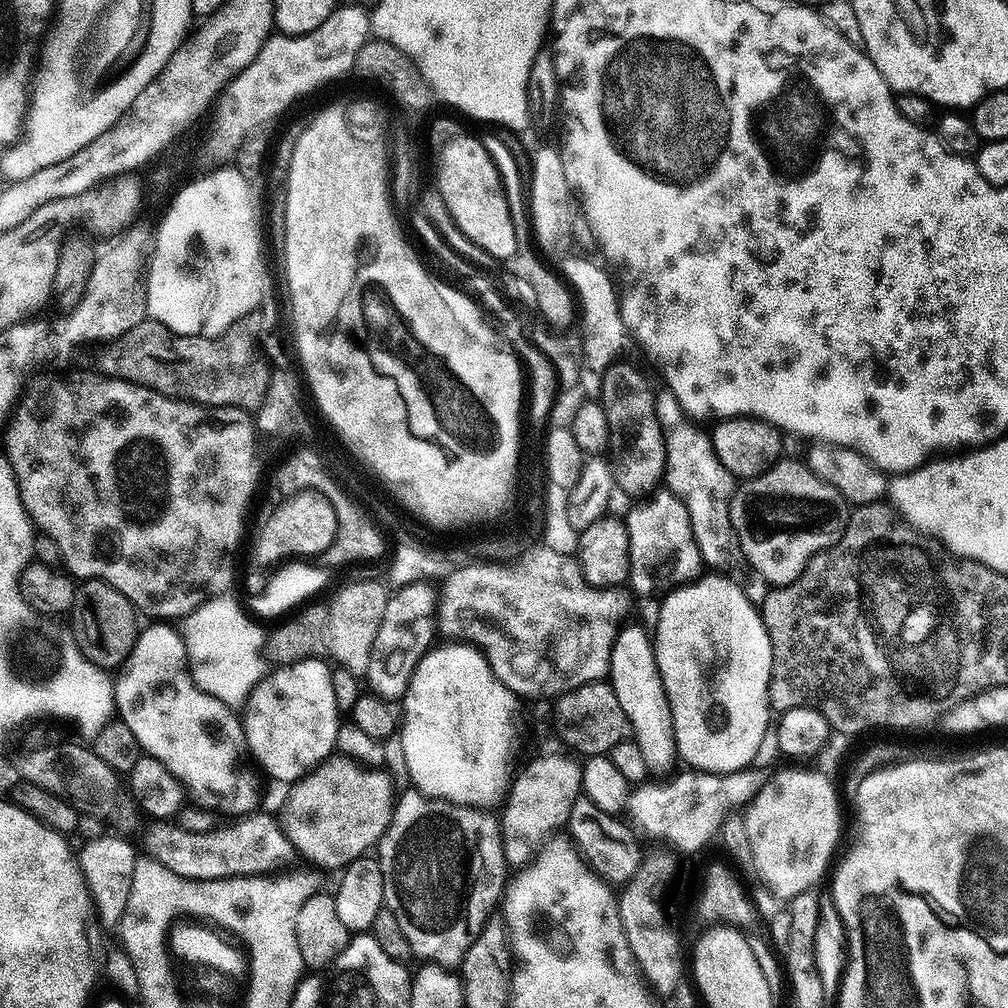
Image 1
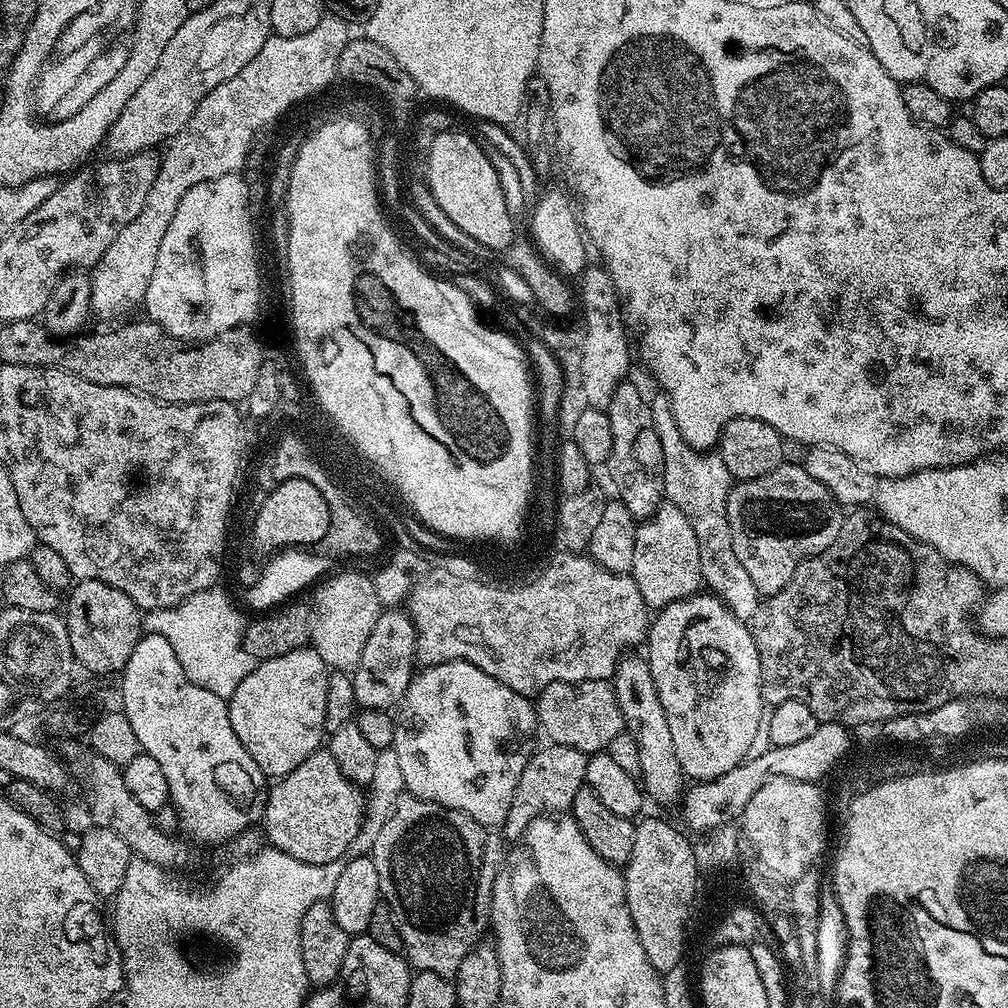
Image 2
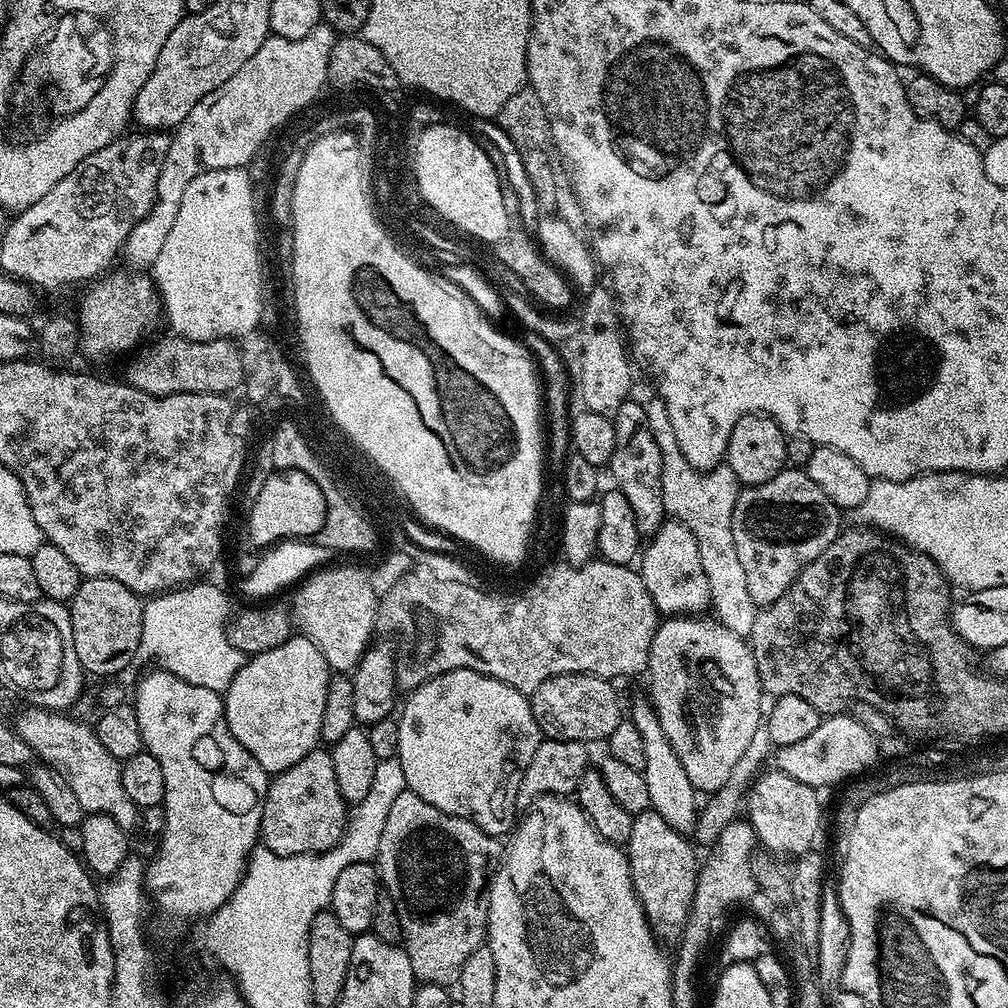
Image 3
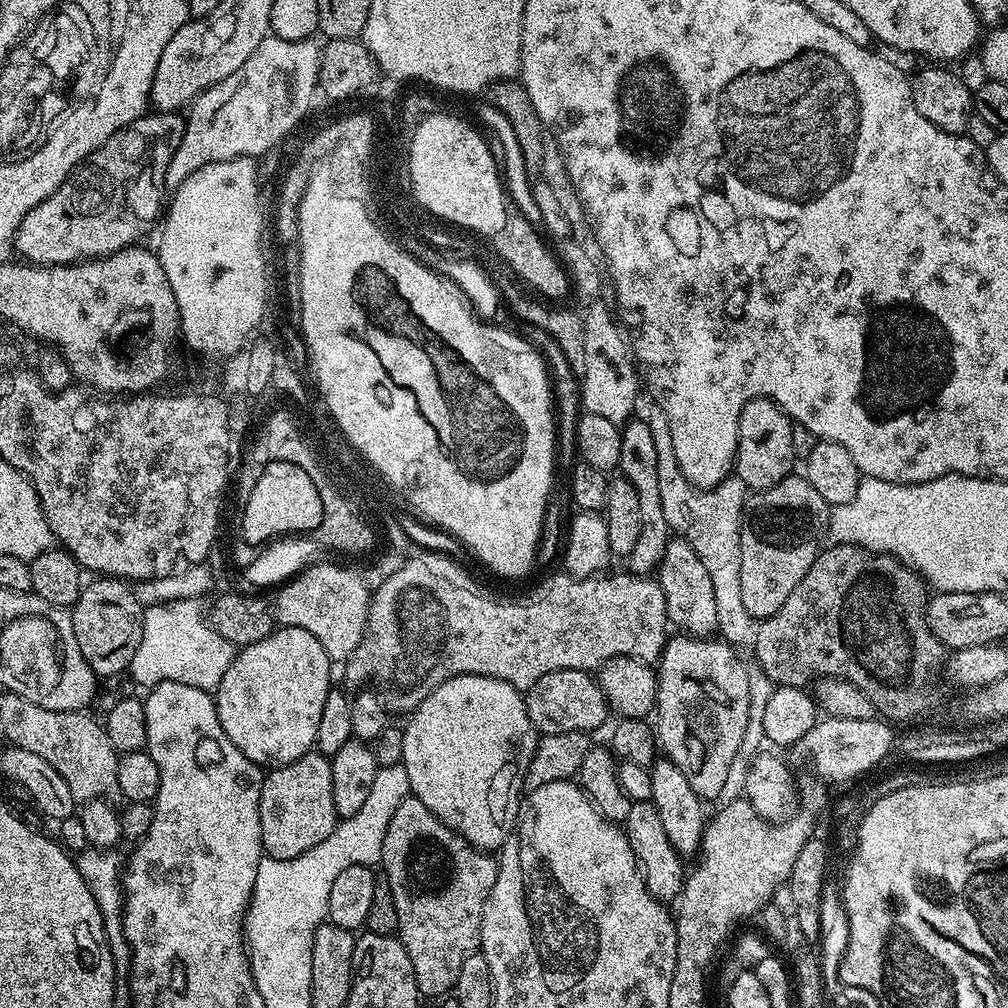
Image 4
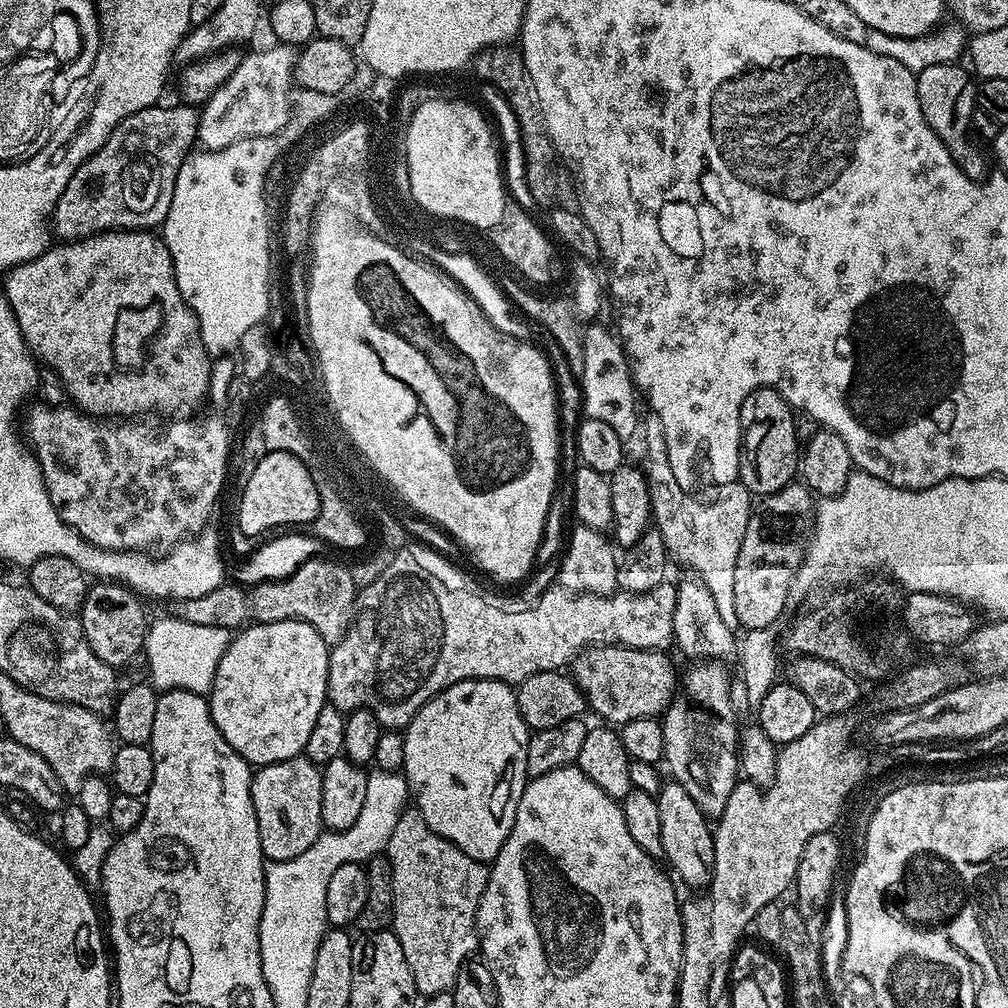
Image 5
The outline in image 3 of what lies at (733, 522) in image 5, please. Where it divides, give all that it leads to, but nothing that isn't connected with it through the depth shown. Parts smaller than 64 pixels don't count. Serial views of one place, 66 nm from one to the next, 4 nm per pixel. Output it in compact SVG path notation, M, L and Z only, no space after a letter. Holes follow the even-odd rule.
M655 394L649 396L649 400L643 401L643 406L646 422L650 422L650 431L654 434L654 442L658 442L658 450L662 450L662 502L665 513L671 519L682 522L686 530L694 534L694 542L698 542L702 570L706 570L706 578L710 578L710 608L716 611L713 612L715 619L726 626L726 630L747 638L754 627L758 605L746 590L746 574L742 571L738 549L734 546L732 519L734 502L742 487L740 480L724 462L708 472L700 472L690 466L690 462L686 462L686 454L678 450L678 438L674 438L674 426L670 426L670 414L666 414L663 398Z

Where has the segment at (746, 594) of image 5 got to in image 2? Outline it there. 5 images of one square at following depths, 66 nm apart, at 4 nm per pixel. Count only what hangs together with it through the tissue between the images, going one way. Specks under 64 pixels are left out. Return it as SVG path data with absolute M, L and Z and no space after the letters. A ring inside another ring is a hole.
M785 462L770 474L762 474L762 478L733 483L726 514L734 554L738 554L738 562L750 574L761 597L765 597L782 590L803 560L817 556L838 538L846 512L834 494L822 482L810 478L804 467Z

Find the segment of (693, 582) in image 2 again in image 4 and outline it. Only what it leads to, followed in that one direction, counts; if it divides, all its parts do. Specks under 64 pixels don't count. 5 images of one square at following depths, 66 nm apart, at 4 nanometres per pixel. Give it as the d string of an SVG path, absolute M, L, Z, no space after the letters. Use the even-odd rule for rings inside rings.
M679 538L669 539L660 560L658 579L666 594L668 618L676 624L681 633L689 636L708 638L717 631L718 610L714 602L714 586L710 582L710 574L706 574L706 566L702 566L702 558L694 554L694 550L686 541Z

